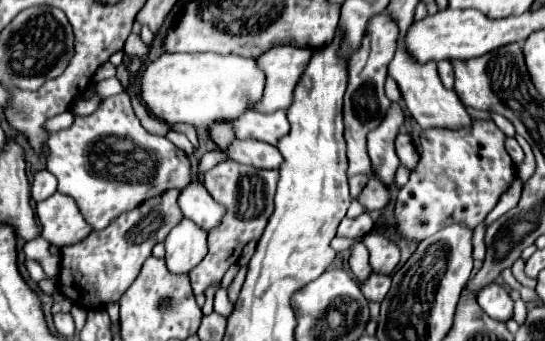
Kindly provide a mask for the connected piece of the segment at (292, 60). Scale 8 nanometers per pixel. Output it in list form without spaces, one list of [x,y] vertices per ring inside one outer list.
[[[277,45],[257,57],[257,65],[265,71],[265,91],[259,103],[249,109],[261,113],[273,113],[277,109],[287,109],[293,99],[293,87],[297,85],[301,73],[311,59],[311,49]]]

